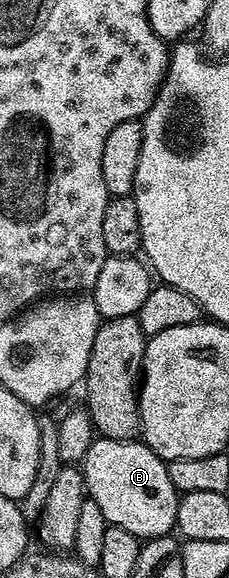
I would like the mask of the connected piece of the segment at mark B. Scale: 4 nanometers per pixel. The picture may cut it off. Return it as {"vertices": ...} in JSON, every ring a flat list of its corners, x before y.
{"vertices":[[94,439,83,461,88,499,99,506,106,525,114,524,142,538,167,536,177,522,179,493,171,482,166,461,160,460,144,442]]}

